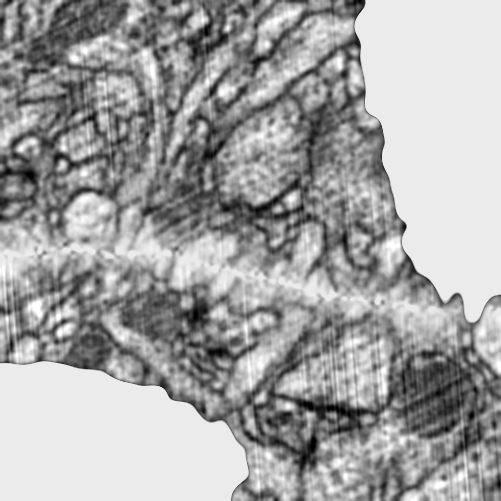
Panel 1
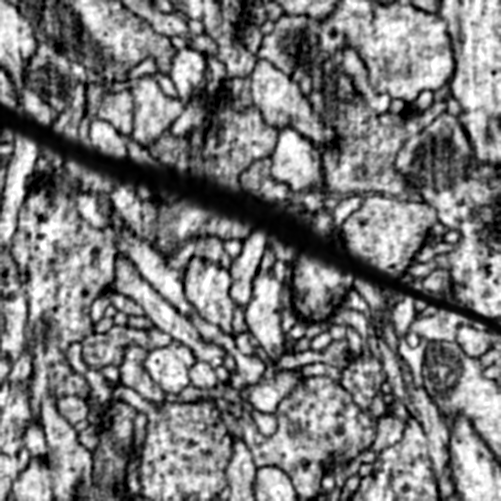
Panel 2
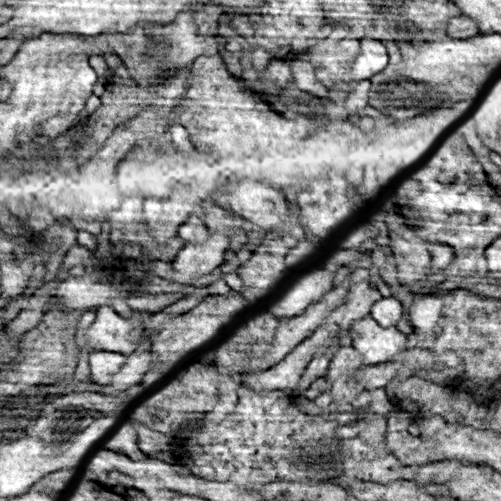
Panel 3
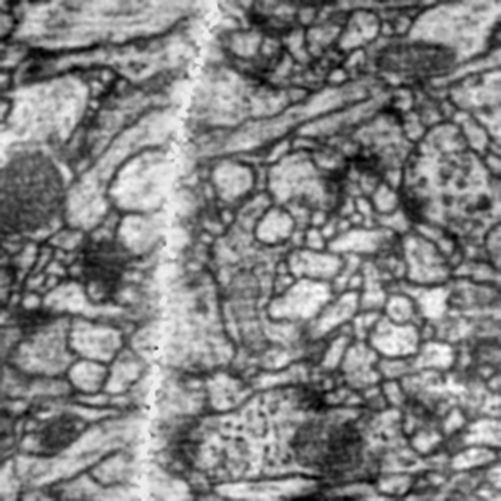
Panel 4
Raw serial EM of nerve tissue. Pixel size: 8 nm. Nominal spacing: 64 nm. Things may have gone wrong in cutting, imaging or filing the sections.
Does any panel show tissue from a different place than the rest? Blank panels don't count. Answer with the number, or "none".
none

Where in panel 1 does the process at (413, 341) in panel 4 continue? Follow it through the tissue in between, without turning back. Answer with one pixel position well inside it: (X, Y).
(89, 212)

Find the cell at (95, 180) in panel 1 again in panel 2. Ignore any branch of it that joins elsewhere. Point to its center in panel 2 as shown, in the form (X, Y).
(131, 370)

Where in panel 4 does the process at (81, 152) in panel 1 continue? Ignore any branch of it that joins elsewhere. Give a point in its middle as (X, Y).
(359, 366)

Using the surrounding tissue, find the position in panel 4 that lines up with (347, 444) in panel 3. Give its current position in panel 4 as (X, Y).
(360, 437)

